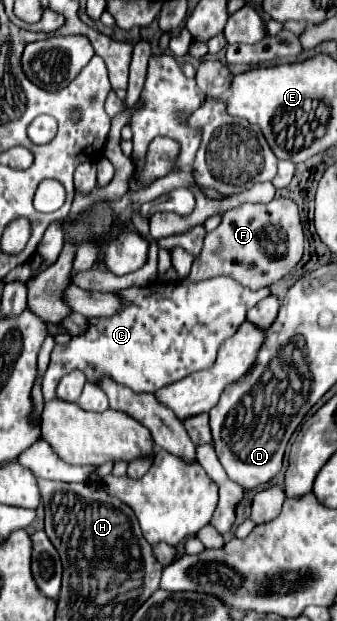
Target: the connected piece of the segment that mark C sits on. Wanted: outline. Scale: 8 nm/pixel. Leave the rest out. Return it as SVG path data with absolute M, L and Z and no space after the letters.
M218 275L214 279L204 279L198 283L152 281L146 287L128 287L122 291L114 291L114 295L118 295L118 299L122 303L120 311L116 311L110 317L88 319L90 327L82 335L72 337L66 345L56 345L52 349L50 365L48 365L48 371L42 381L44 403L54 399L58 381L72 369L80 369L86 373L90 371L92 383L100 383L100 379L108 377L108 379L116 381L118 385L130 387L134 393L156 393L158 389L172 385L196 371L210 369L214 365L218 347L228 337L232 337L238 331L238 327L246 321L246 311L252 309L260 299L268 297L270 291L266 287L252 291L252 289L240 285L238 281L230 279L228 275Z

